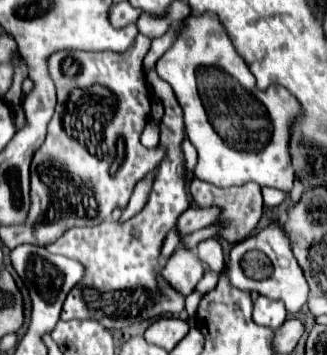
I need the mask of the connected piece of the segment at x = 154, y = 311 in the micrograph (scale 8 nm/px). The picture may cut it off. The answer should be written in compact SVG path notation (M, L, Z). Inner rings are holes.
M156 71L146 73L148 89L164 103L164 119L160 121L160 145L166 151L164 163L152 185L152 193L144 209L124 223L104 221L96 227L82 227L66 231L58 241L48 245L50 253L58 253L76 259L84 265L84 279L68 293L62 319L94 319L106 329L122 329L130 323L144 319L158 319L162 315L178 315L184 309L184 297L176 293L160 275L160 247L166 233L176 225L176 219L190 207L186 189L186 167L182 141L186 129L182 121L182 109L174 97L172 87L158 77Z

